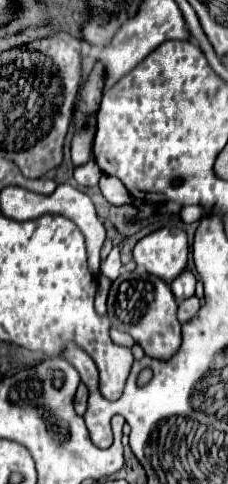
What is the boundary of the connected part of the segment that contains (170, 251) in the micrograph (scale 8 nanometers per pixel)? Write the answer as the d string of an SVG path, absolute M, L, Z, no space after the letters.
M165 227L143 237L135 249L133 259L149 275L171 283L187 269L189 243L187 235L179 227Z

